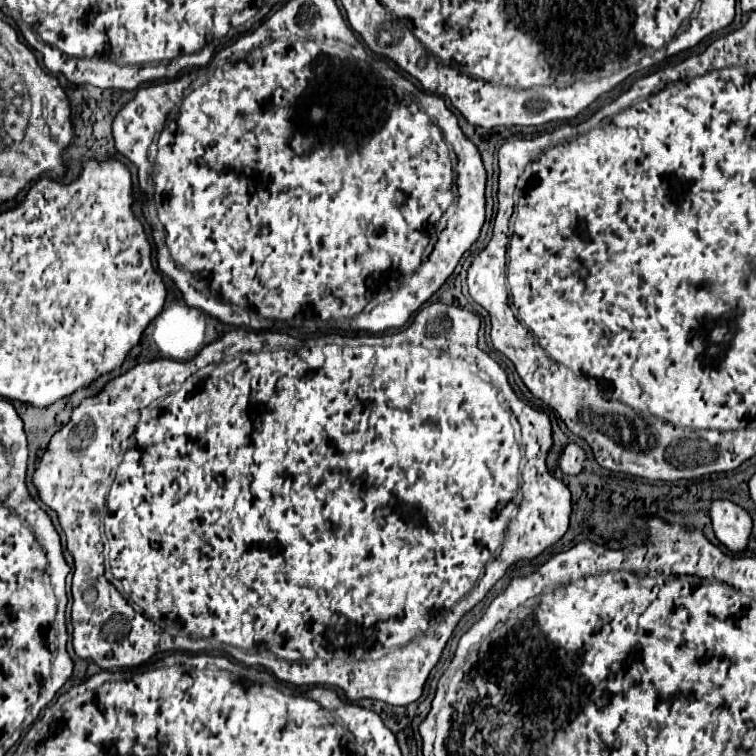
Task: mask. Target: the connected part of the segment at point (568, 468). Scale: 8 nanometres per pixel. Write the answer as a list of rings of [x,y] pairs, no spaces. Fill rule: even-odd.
[[[569,444],[563,450],[559,464],[565,474],[579,474],[583,470],[583,460],[585,460],[585,452],[577,444]]]

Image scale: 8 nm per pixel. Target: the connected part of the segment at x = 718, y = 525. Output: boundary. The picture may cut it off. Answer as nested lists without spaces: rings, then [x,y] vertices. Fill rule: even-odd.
[[[715,500],[709,516],[713,520],[715,536],[731,552],[741,552],[747,546],[751,534],[751,516],[731,500]]]

